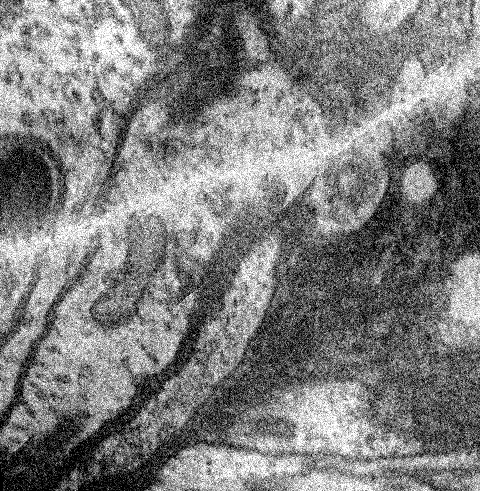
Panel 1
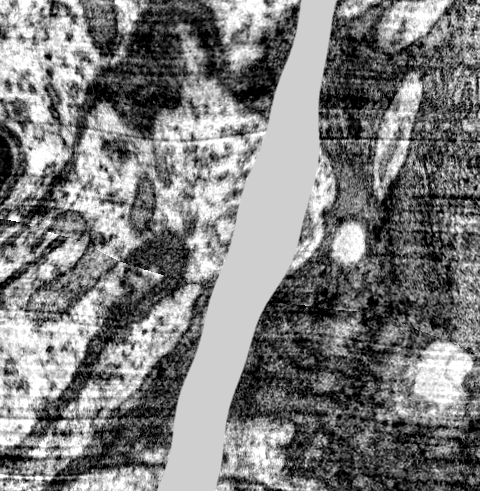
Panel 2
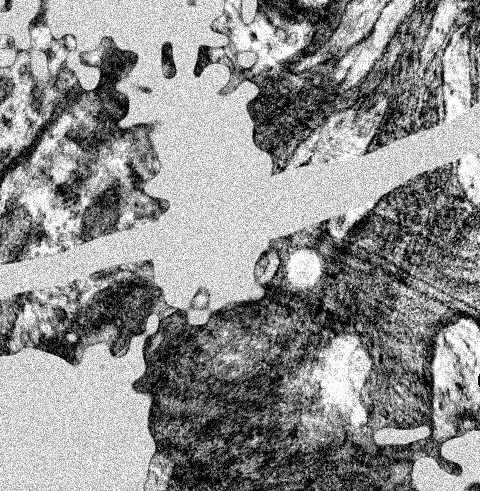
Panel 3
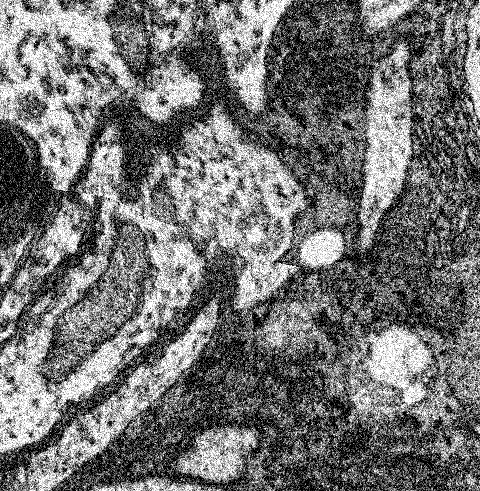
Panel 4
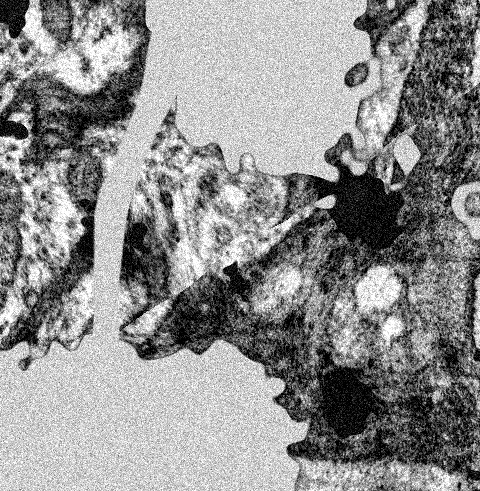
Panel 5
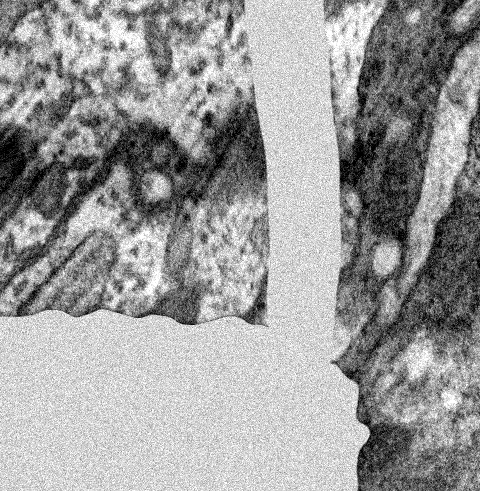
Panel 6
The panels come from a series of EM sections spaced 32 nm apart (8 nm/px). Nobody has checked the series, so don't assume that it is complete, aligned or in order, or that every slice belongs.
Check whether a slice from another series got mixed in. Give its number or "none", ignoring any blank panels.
none

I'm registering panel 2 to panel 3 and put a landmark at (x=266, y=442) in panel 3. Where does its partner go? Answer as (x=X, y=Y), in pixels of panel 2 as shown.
(x=365, y=424)

